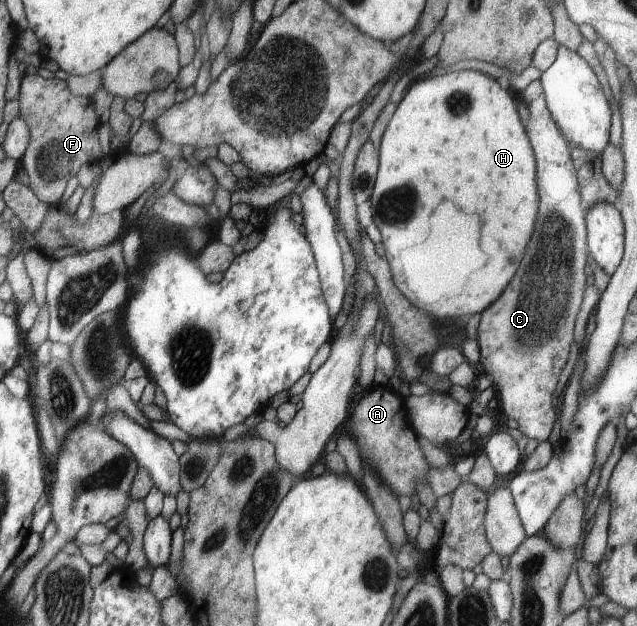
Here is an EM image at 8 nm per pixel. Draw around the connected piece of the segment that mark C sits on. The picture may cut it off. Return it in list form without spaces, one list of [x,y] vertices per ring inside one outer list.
[[[545,109],[539,117],[527,119],[525,131],[532,143],[535,156],[537,192],[540,195],[540,211],[537,211],[535,230],[529,239],[529,247],[525,249],[525,259],[521,259],[521,271],[513,275],[512,281],[498,299],[487,309],[481,311],[481,320],[477,327],[477,344],[479,344],[479,360],[481,373],[490,376],[492,386],[497,390],[497,400],[501,404],[503,414],[514,420],[517,429],[528,439],[537,442],[548,440],[553,423],[555,409],[551,405],[553,389],[557,383],[557,375],[567,361],[569,345],[573,339],[573,321],[579,311],[579,303],[585,289],[585,217],[581,209],[581,197],[575,179],[576,169],[571,164],[567,141],[557,128],[553,117]]]

